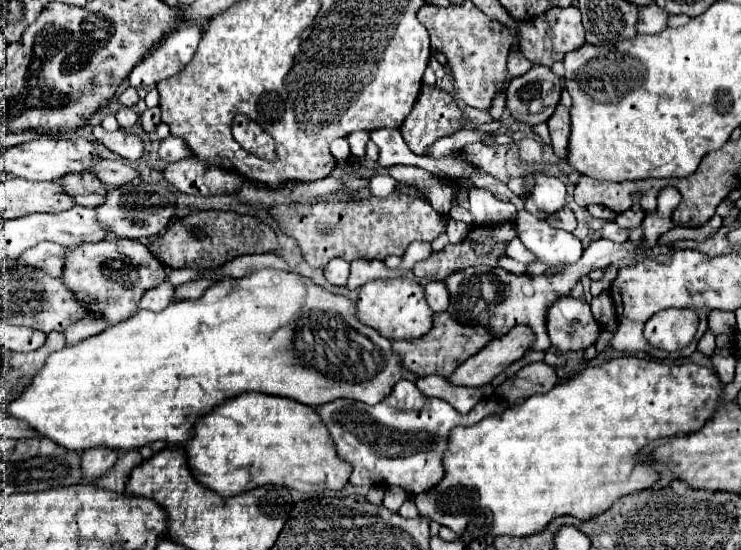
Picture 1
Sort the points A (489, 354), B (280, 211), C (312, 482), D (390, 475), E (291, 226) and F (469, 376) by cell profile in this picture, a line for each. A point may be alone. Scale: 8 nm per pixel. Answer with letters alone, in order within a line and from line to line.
A F
B E
C
D

